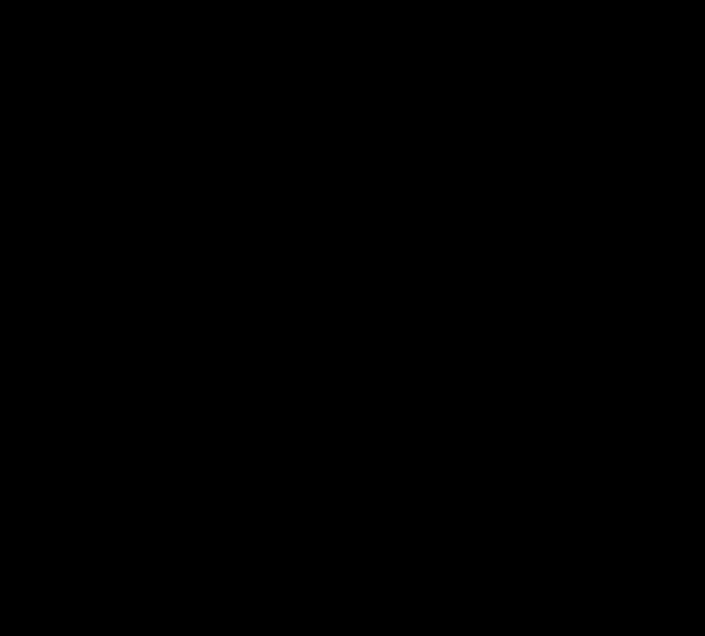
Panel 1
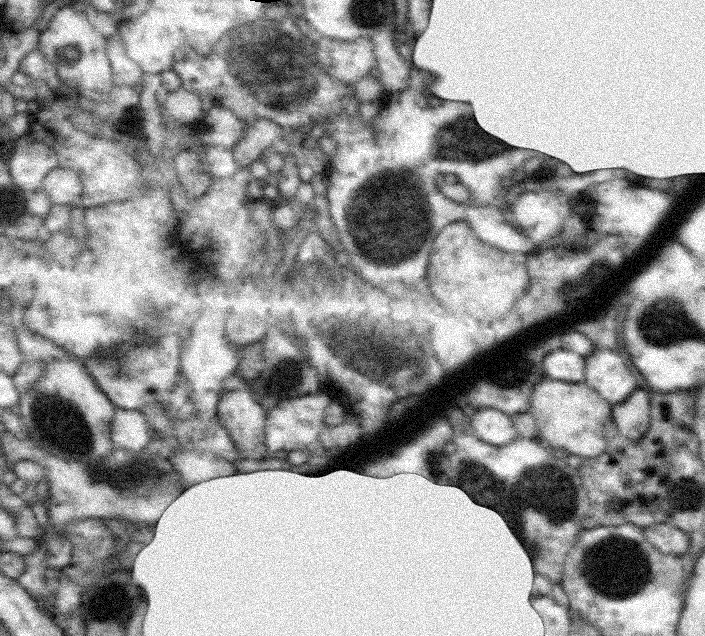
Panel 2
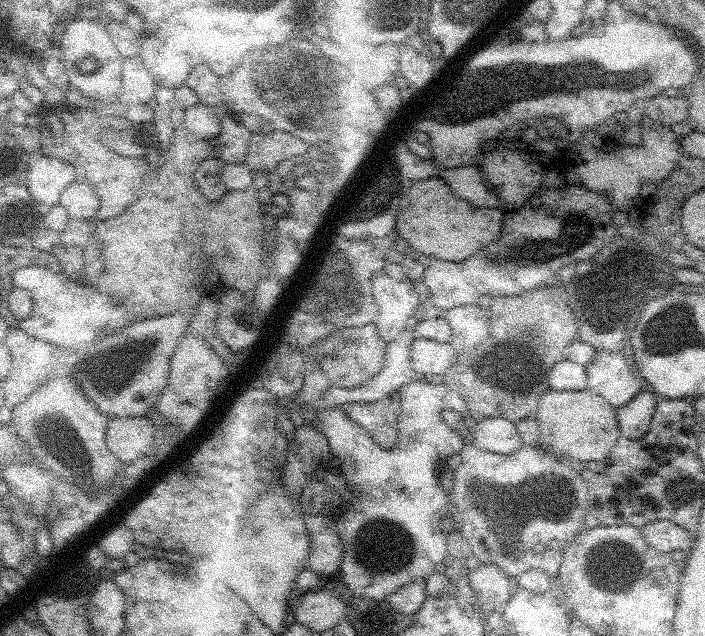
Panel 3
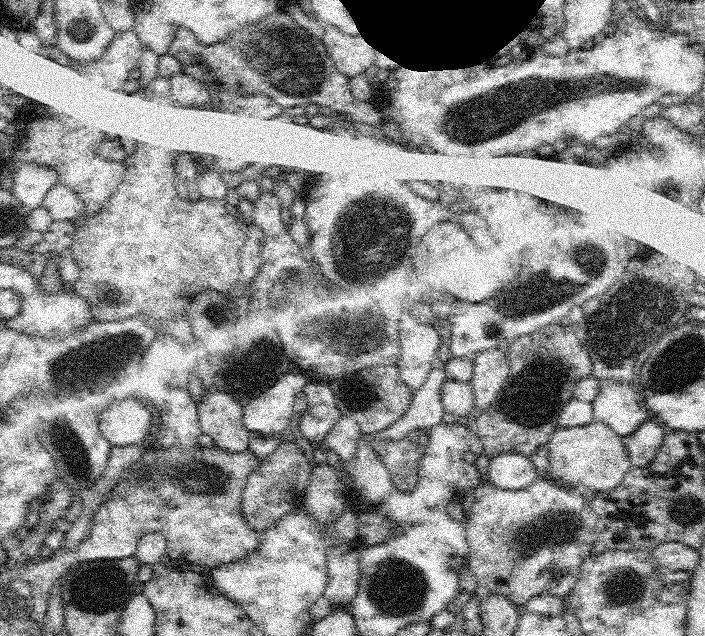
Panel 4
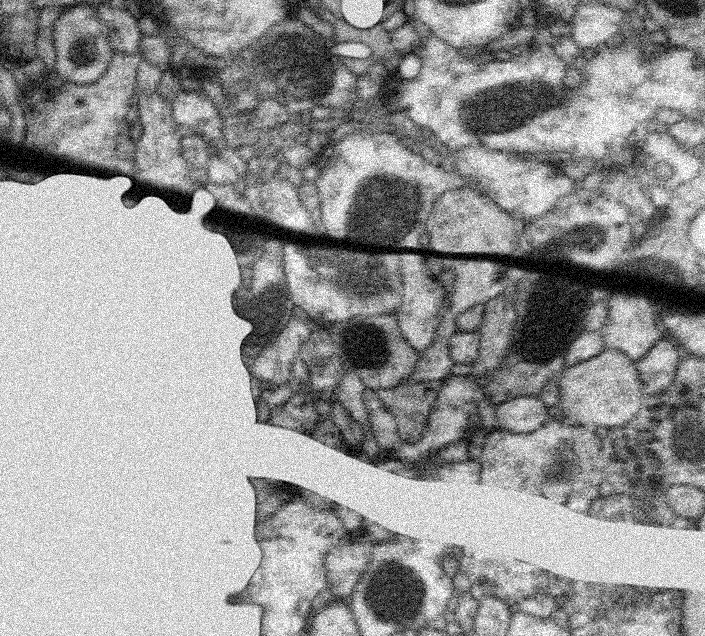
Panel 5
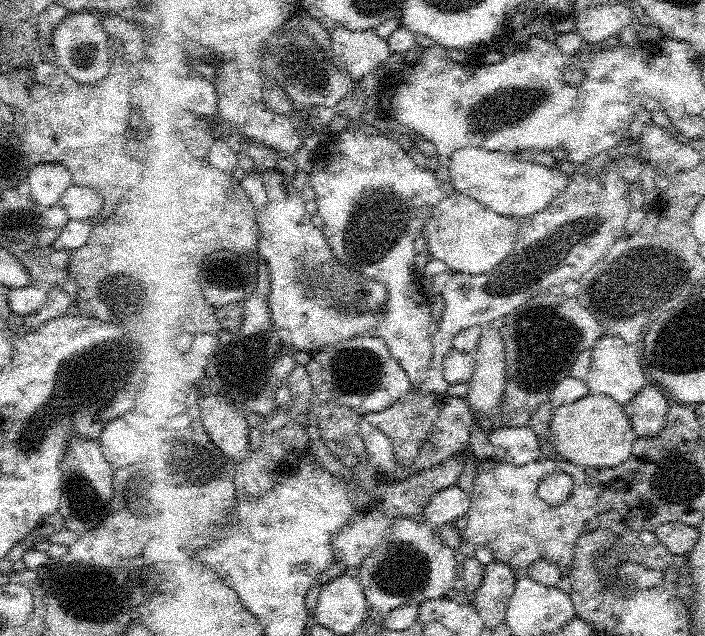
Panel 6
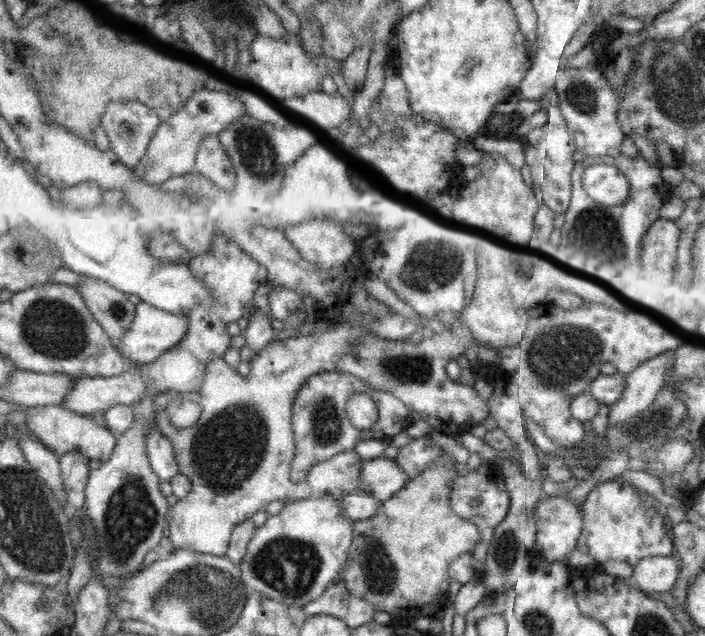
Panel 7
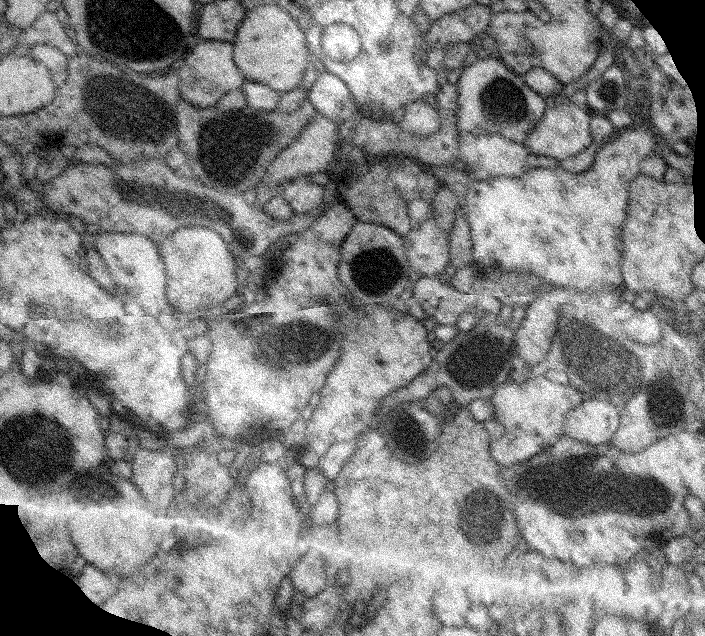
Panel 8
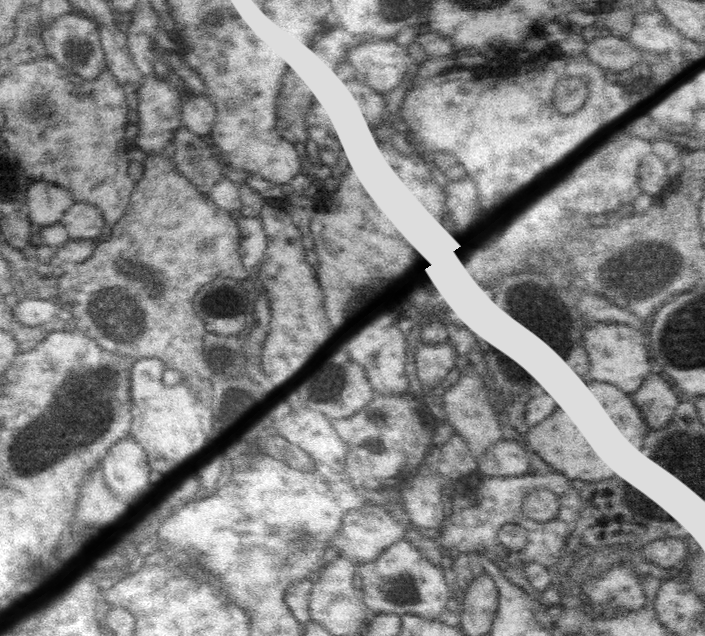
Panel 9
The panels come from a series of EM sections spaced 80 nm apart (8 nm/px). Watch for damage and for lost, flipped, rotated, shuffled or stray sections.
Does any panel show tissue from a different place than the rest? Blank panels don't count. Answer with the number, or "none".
7

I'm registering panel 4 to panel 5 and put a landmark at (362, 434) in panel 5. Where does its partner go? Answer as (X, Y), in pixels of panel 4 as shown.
(357, 482)

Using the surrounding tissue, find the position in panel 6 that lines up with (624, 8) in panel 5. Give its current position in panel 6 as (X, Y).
(622, 2)

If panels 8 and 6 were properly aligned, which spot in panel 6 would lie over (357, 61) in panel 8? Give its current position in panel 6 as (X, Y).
(531, 491)

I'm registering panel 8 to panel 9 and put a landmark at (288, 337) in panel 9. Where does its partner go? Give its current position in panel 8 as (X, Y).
(386, 368)

